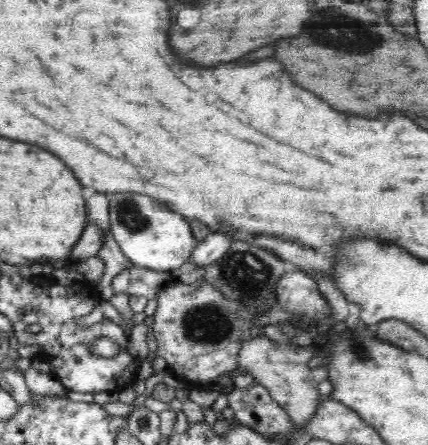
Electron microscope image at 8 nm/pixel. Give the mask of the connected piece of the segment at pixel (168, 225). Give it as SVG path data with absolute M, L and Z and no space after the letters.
M108 193L110 213L110 234L115 238L123 255L141 268L174 271L189 261L198 243L191 233L187 218L173 213L159 201L139 193Z

